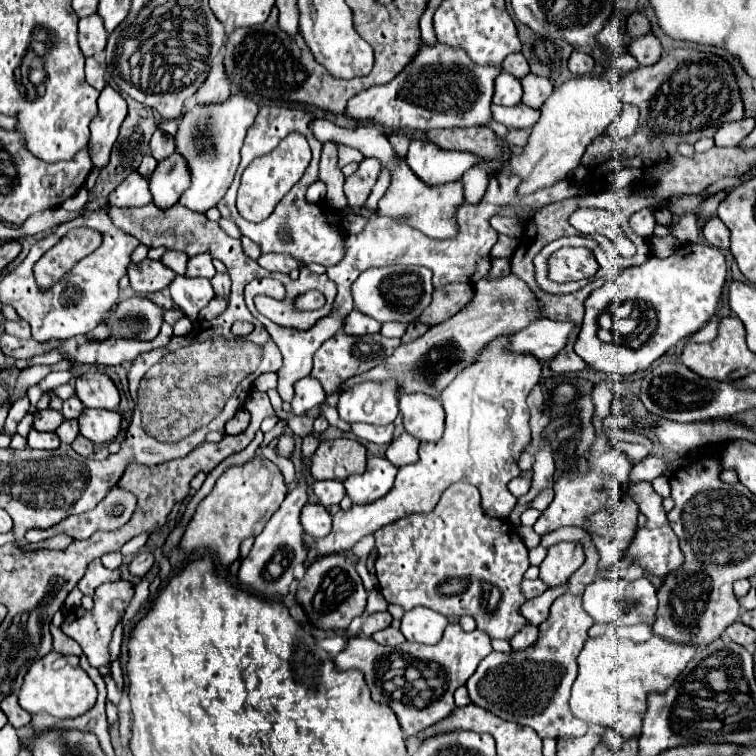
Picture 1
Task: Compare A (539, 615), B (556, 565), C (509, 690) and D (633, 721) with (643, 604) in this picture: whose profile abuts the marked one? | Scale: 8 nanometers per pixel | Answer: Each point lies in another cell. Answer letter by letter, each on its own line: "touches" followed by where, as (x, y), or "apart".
A: apart
B: apart
C: touches (582, 604)
D: touches (612, 626)

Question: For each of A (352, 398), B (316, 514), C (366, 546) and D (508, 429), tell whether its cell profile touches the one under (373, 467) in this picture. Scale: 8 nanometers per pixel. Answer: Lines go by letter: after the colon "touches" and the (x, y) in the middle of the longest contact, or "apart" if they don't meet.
A: apart
B: apart
C: apart
D: touches (383, 495)

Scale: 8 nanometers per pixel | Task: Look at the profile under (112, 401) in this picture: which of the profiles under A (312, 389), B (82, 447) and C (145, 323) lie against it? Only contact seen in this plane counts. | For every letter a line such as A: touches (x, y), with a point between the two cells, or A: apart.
A: apart
B: apart
C: apart

